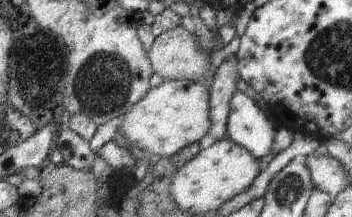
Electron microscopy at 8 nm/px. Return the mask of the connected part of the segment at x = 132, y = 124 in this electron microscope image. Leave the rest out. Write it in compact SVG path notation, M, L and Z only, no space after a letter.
M164 80L157 87L148 90L148 93L131 107L118 131L124 131L127 140L132 143L131 148L136 152L148 151L150 154L156 153L160 157L169 158L180 149L192 143L199 143L202 137L209 135L209 113L209 90L204 85L190 80Z

